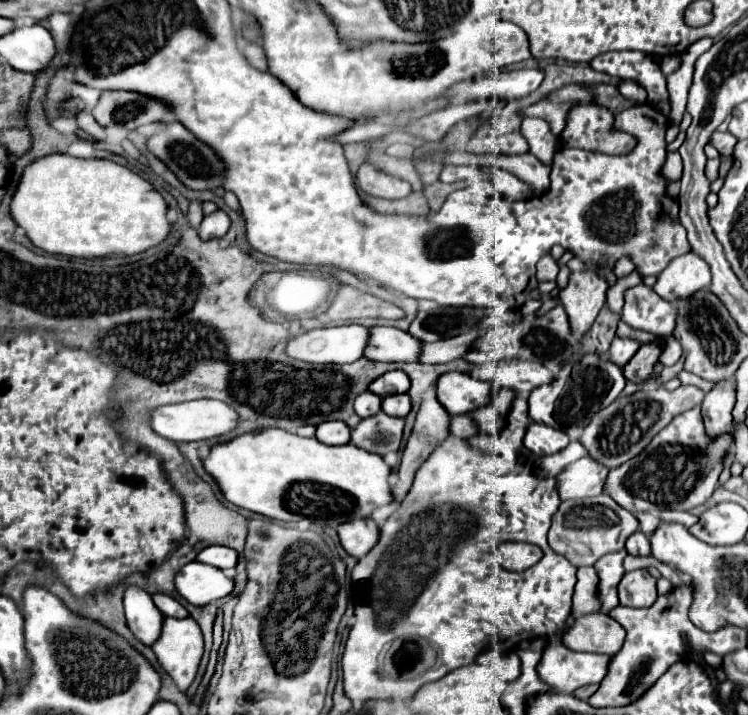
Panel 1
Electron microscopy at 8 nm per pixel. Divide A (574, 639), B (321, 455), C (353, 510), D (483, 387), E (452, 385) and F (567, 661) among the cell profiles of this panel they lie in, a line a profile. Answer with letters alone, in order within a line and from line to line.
A
B C
D E
F

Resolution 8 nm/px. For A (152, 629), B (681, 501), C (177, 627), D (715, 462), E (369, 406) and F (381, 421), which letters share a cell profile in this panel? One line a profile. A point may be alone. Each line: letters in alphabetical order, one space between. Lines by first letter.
A
B D
C
E
F

